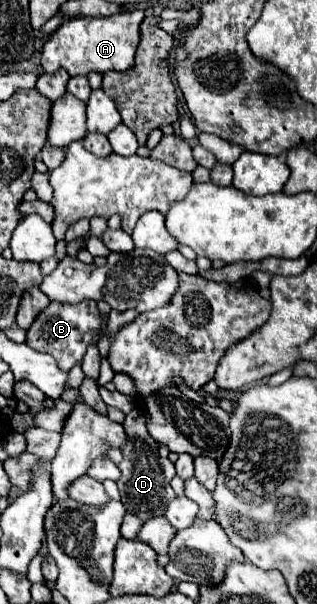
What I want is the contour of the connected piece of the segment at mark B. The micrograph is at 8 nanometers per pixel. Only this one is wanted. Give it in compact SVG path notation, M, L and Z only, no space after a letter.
M80 301L74 305L50 303L32 323L26 345L36 351L54 355L54 359L58 361L58 367L62 367L62 371L70 371L74 365L82 363L82 357L86 355L88 345L94 345L104 337L106 325L108 325L108 317L98 311L96 301Z

